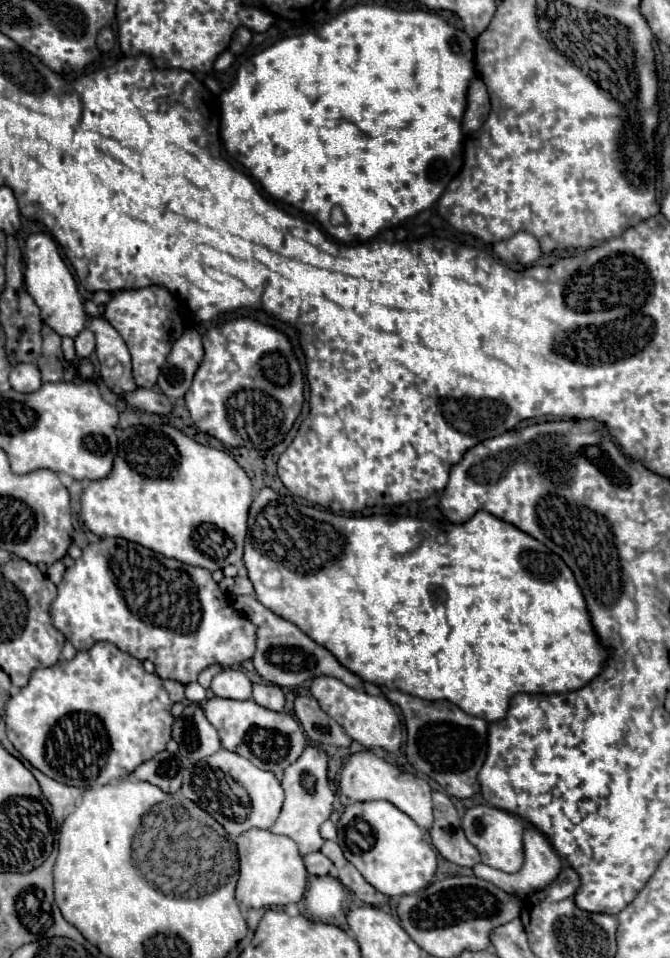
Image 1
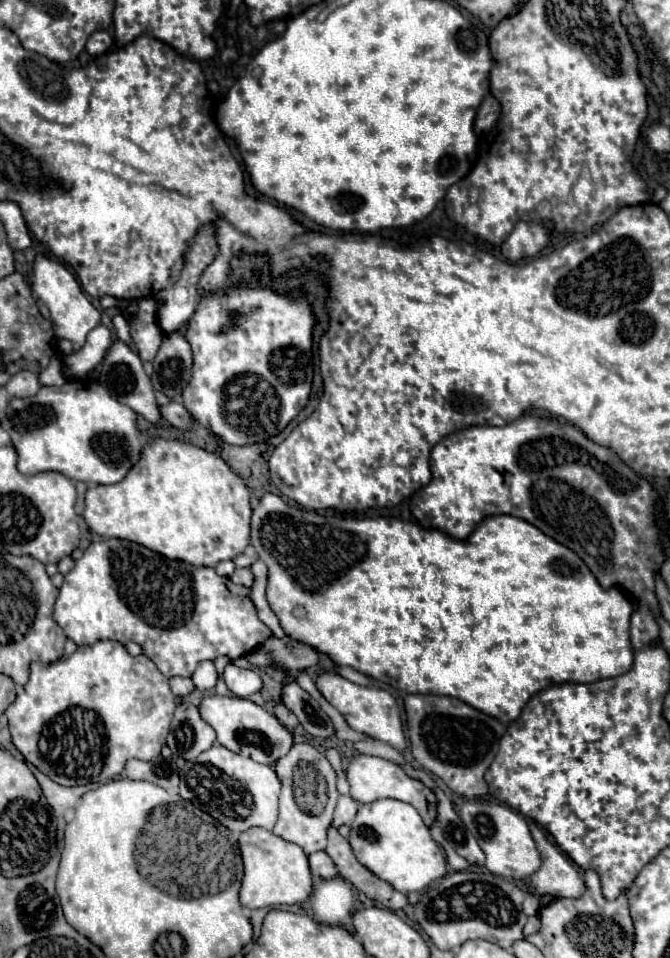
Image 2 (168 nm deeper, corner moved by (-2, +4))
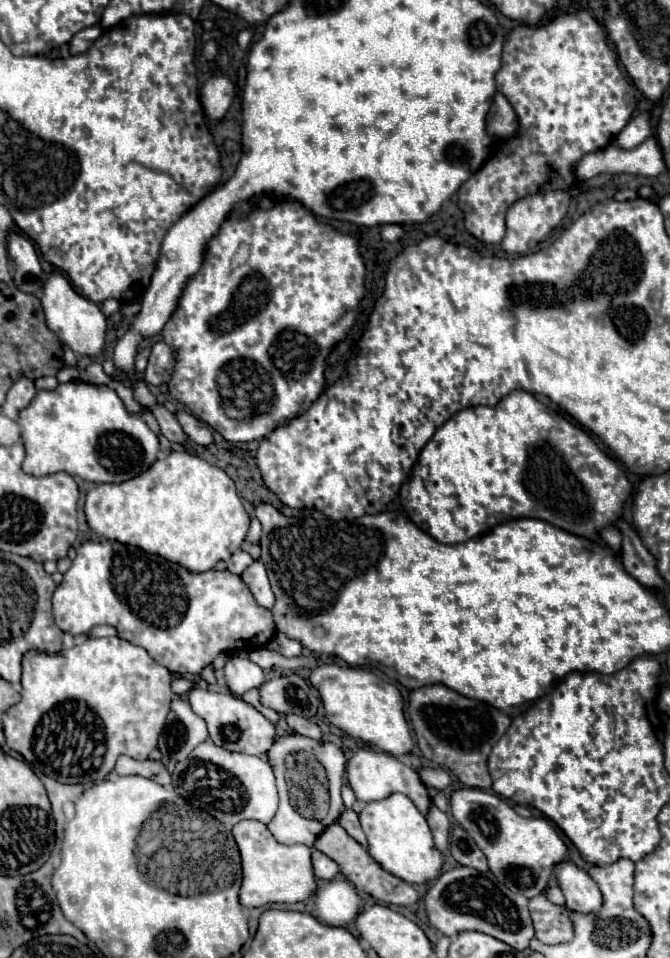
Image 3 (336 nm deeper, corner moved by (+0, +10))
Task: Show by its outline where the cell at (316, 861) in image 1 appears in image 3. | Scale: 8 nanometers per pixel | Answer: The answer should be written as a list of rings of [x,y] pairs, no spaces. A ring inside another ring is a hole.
[[[313,851],[313,869],[317,879],[333,879],[339,873],[339,865],[321,851]]]

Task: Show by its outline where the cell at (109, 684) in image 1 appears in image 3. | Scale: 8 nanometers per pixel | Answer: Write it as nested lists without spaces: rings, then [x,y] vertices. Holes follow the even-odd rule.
[[[119,637],[87,639],[81,645],[55,655],[29,651],[23,657],[21,685],[21,701],[9,707],[1,719],[5,743],[9,749],[21,753],[33,769],[61,783],[101,781],[113,771],[119,755],[139,761],[147,759],[157,747],[157,737],[165,725],[169,703],[173,699],[171,673],[149,657],[145,649]]]

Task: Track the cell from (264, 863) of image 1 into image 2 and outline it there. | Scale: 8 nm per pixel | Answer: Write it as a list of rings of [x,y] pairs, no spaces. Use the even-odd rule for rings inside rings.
[[[251,827],[239,835],[239,849],[243,855],[245,875],[241,881],[241,903],[249,909],[275,907],[275,905],[295,905],[303,903],[311,893],[311,871],[307,855],[295,843],[279,839],[267,829]]]

